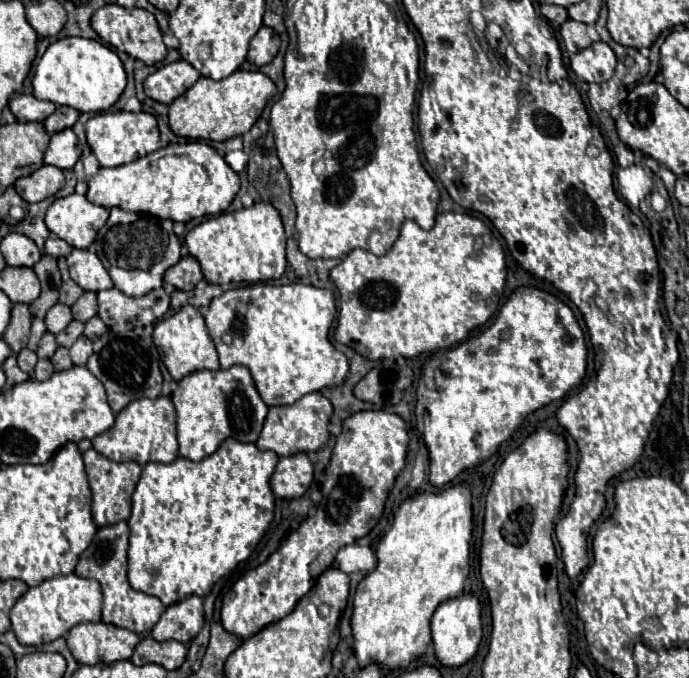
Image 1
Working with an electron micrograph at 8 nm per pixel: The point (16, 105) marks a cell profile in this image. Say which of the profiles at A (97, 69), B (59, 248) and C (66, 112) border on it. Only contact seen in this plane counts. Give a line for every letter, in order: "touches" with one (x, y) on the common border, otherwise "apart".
A: touches (44, 99)
B: apart
C: touches (49, 115)

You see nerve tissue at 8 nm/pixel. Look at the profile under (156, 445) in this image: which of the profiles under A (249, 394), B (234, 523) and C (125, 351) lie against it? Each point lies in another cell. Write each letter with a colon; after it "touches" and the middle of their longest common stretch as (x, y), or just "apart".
A: touches (176, 425)
B: touches (161, 462)
C: touches (137, 399)

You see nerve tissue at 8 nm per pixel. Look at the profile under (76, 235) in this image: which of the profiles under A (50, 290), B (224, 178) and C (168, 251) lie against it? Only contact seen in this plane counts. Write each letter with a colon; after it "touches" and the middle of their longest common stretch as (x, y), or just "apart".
A: apart
B: touches (95, 203)
C: touches (100, 229)

